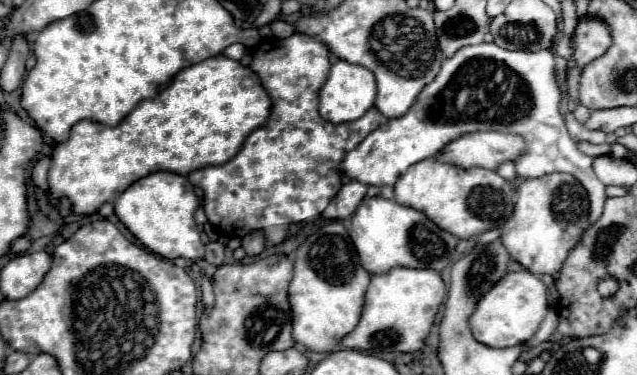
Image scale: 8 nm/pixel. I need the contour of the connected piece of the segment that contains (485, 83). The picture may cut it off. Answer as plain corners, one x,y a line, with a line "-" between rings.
496,44
464,46
452,58
442,62
438,76
418,94
414,106
408,110
406,116
392,118
380,128
376,128
374,132
370,132
354,150
350,150
344,156
344,160
340,162
340,168
346,172
346,176
352,176
364,184
374,184
374,186
394,184
412,164
432,158
448,142
456,140
466,132
478,132
478,130
496,130
496,132
510,132
510,134
522,136
522,140
526,142
526,150
514,160
514,166
520,178
538,178
550,172
568,172
576,176
590,196
588,226
598,222
604,210
604,202
608,198
606,186
596,178
592,168
592,158
582,154
576,148
574,140
570,138
564,126
564,118
560,114
560,88
556,82
556,54
550,50
510,52

